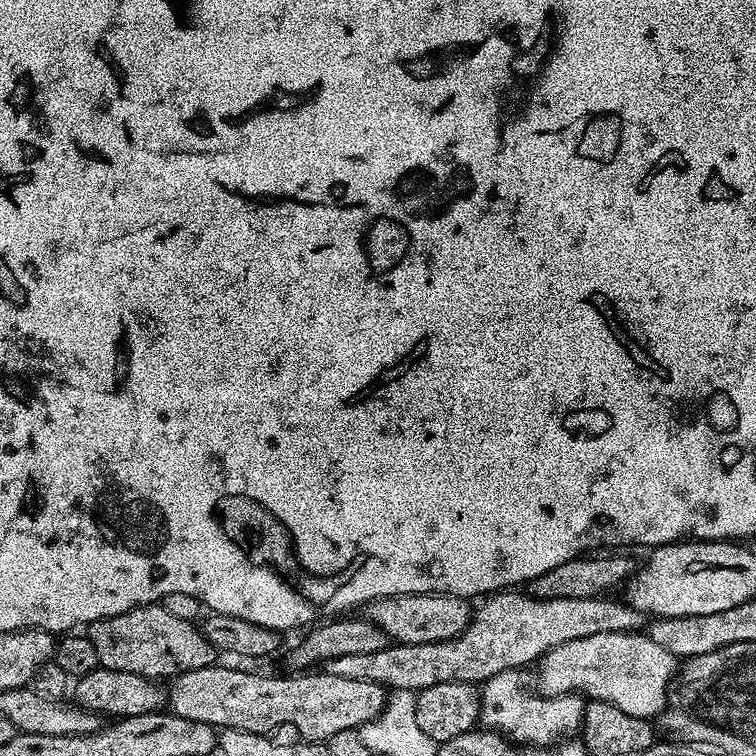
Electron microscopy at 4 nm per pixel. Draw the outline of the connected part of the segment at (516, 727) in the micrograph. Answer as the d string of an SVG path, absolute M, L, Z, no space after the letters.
M513 670L494 674L483 681L479 723L485 729L507 736L517 746L551 746L561 738L575 737L581 731L585 703L585 697L579 694L542 696L534 690L527 671Z

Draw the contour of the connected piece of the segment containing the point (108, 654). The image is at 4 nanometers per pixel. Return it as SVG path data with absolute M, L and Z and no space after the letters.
M163 603L140 604L136 608L126 610L122 614L114 614L110 618L102 618L87 625L86 635L90 642L94 642L94 650L98 653L101 668L110 670L126 670L126 674L146 676L149 680L163 681L163 676L175 678L184 672L208 668L217 663L218 653L212 643L204 637L203 631L193 621L178 618L164 608Z

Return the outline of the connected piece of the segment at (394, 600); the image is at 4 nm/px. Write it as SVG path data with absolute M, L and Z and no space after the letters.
M445 592L394 594L386 598L374 598L362 608L363 615L397 644L446 642L466 630L472 621L473 611L473 605L465 597Z

